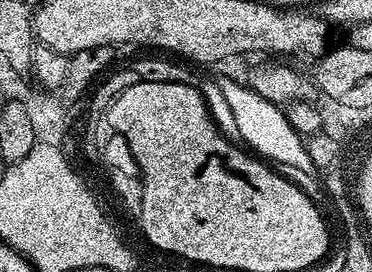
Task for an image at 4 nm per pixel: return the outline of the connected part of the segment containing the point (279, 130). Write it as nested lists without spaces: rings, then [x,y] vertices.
[[[236,83],[222,84],[220,95],[229,103],[228,111],[232,114],[233,121],[236,122],[237,133],[245,139],[243,142],[257,156],[273,164],[281,163],[281,165],[276,164],[281,168],[293,167],[300,175],[315,176],[317,174],[316,167],[308,155],[307,146],[302,142],[301,136],[297,135],[296,130],[288,124],[283,110],[277,104],[266,101],[260,95],[253,95],[247,86],[239,87]]]

